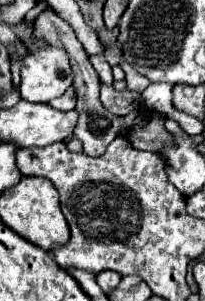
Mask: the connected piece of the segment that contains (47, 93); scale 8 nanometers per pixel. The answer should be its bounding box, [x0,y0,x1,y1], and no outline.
[21,47,73,103]

